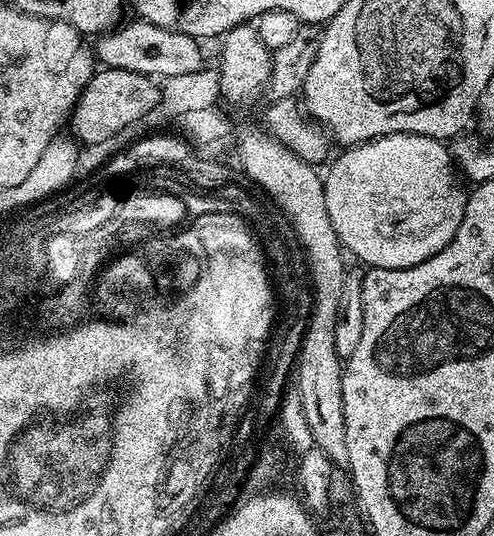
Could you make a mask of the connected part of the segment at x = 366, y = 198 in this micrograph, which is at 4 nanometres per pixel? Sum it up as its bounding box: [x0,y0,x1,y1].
[323,135,467,269]

